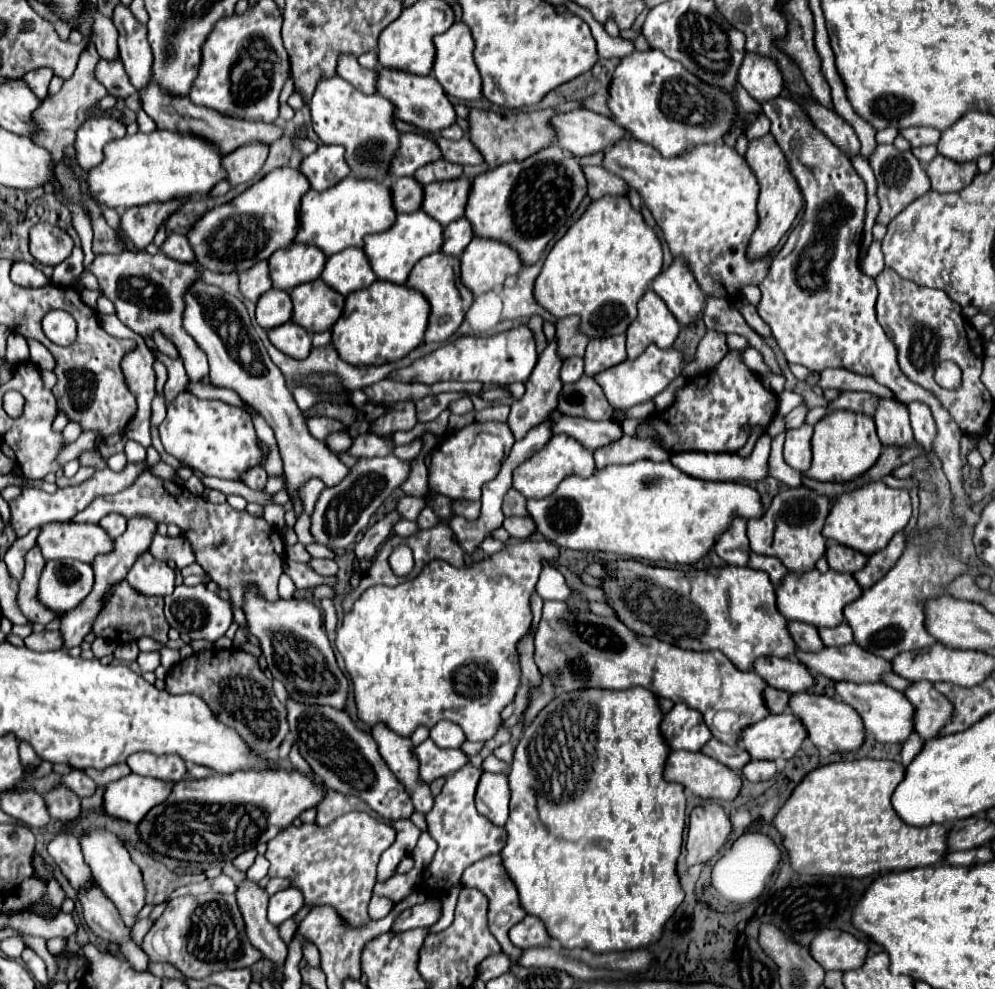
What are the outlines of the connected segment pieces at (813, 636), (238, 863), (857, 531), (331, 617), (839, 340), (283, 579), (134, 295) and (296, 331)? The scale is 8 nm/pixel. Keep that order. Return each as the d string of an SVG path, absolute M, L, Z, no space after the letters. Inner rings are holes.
M788 621L788 629L800 651L806 651L806 653L822 651L824 645L822 645L822 639L820 639L816 627L810 627L810 625L798 623L798 621Z
M255 847L254 849L248 849L248 851L245 851L236 857L236 859L234 859L233 865L239 870L246 872L248 868L254 863L257 854L258 852Z
M868 483L852 493L840 495L834 501L822 535L826 539L834 539L840 545L848 545L850 549L858 549L864 555L872 555L874 551L884 549L896 531L906 527L910 515L912 503L906 489L892 489L884 483Z
M328 601L328 607L326 605L322 605L322 609L324 609L324 627L326 627L326 631L328 633L332 633L334 629L336 629L336 609L332 607L332 603Z
M790 97L770 99L770 103L760 103L760 105L762 105L762 113L772 121L770 133L776 137L776 143L780 145L780 149L788 157L790 169L802 189L806 205L804 205L804 215L802 215L800 223L792 229L788 241L772 259L772 267L770 267L768 277L760 283L762 299L756 307L758 315L770 325L774 339L778 341L788 363L804 365L816 373L820 373L828 367L844 367L848 371L874 377L878 383L892 389L896 393L896 397L904 403L924 401L932 409L932 415L934 415L934 421L938 427L938 435L934 441L934 455L942 461L944 473L946 473L950 487L952 487L952 495L954 495L956 503L960 503L960 499L964 499L964 487L960 481L960 467L962 467L960 437L962 437L962 433L960 433L958 425L954 423L954 419L948 415L948 411L940 405L940 401L930 391L912 383L898 367L896 347L886 337L882 325L878 323L878 319L874 315L874 303L878 297L876 283L872 277L864 275L858 267L860 235L864 231L866 201L868 201L868 193L866 193L866 185L864 185L862 177L854 171L848 155L844 155L842 149L838 149L826 135L822 135L822 131L818 131L814 127L814 123L810 121L810 117L802 115L798 111L798 105Z
M283 573L280 576L278 583L278 593L282 599L290 599L296 595L296 585L292 583L292 580L288 575Z
M122 251L118 255L98 255L94 263L88 267L88 271L96 275L102 295L114 303L116 317L126 327L130 327L144 339L152 339L154 333L160 331L166 339L174 343L174 347L186 363L186 375L190 383L200 383L208 375L206 353L194 343L194 339L190 339L190 335L186 335L182 327L182 295L186 295L186 287L194 283L194 279L200 279L200 273L194 263L170 259L162 251L156 255L150 255L146 251Z
M292 321L268 331L270 343L292 359L306 359L312 351L312 337Z

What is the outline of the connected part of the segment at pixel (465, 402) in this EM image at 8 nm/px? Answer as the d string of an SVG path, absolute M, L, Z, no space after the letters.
M464 397L464 399L458 399L458 401L451 402L448 405L451 413L456 413L458 415L466 415L466 413L470 413L470 411L474 411L474 405L472 405L472 401L468 399L468 397Z

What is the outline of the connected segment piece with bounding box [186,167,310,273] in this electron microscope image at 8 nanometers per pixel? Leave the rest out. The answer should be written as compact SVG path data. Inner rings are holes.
M282 167L256 181L230 203L210 209L186 233L194 261L216 273L240 273L258 261L266 261L274 251L292 243L298 231L300 199L308 189L308 179L300 175L300 171Z

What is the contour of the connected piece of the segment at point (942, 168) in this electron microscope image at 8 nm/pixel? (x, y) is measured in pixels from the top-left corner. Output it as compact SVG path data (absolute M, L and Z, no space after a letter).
M936 155L928 167L926 173L932 181L932 189L938 193L954 193L962 191L966 185L972 183L974 175L978 173L976 161L972 163L956 163L944 155Z

